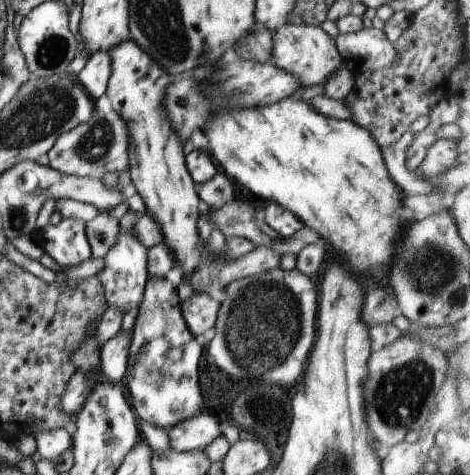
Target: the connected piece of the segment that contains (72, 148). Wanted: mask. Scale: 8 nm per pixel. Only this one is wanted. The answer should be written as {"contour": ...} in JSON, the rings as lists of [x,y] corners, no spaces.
{"contour":[[[105,95],[95,102],[96,108],[89,123],[78,125],[77,128],[61,134],[56,139],[55,145],[47,154],[49,167],[65,175],[97,179],[102,179],[105,172],[115,172],[119,176],[121,172],[128,171],[128,125],[117,114],[113,114]]]}

